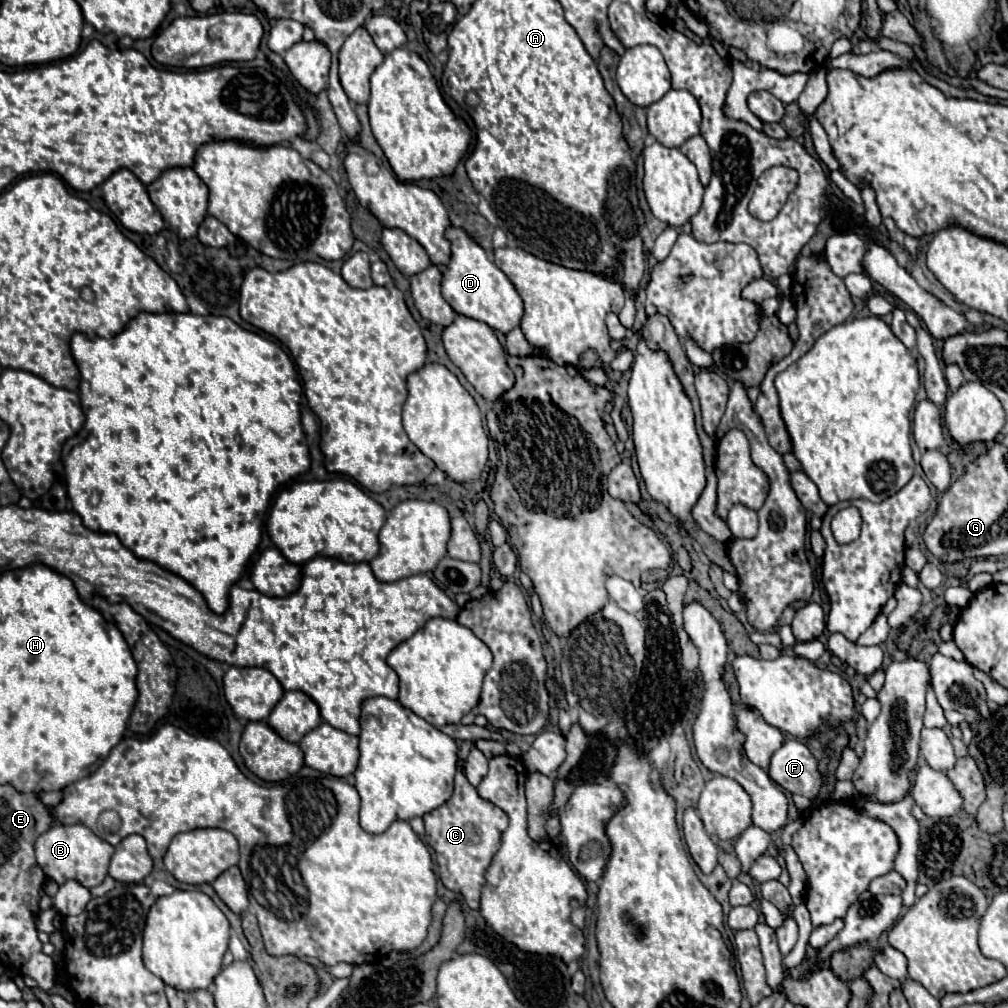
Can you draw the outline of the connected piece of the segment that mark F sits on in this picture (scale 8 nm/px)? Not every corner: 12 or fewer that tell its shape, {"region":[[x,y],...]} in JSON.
{"region":[[787,739],[771,757],[769,777],[789,793],[815,799],[817,761]]}

